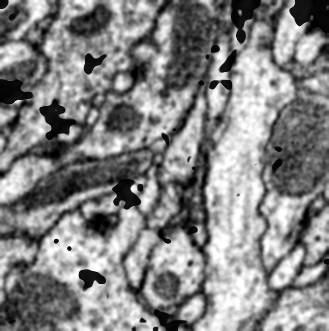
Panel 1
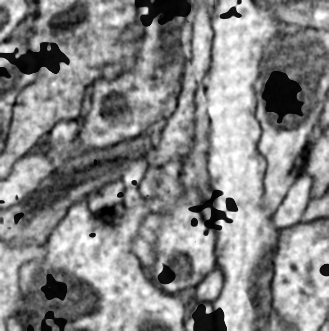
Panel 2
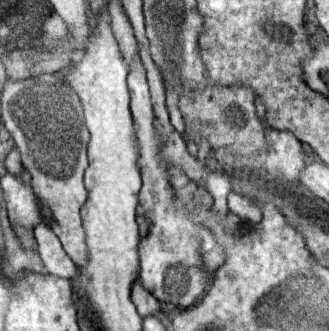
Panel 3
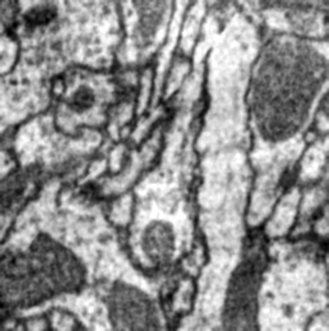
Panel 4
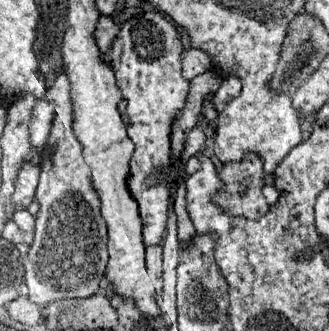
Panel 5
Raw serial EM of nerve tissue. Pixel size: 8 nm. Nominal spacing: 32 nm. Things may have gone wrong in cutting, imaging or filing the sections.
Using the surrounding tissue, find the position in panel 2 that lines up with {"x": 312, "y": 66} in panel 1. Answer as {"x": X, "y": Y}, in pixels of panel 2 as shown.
{"x": 292, "y": 0}

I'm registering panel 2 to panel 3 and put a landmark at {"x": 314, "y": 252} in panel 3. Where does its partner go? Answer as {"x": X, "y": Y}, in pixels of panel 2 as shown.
{"x": 39, "y": 245}

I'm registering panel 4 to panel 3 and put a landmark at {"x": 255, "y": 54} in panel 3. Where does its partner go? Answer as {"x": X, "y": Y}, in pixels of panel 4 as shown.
{"x": 63, "y": 37}

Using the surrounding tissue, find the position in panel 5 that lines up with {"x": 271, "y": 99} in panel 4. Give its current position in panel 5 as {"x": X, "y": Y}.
{"x": 80, "y": 229}

